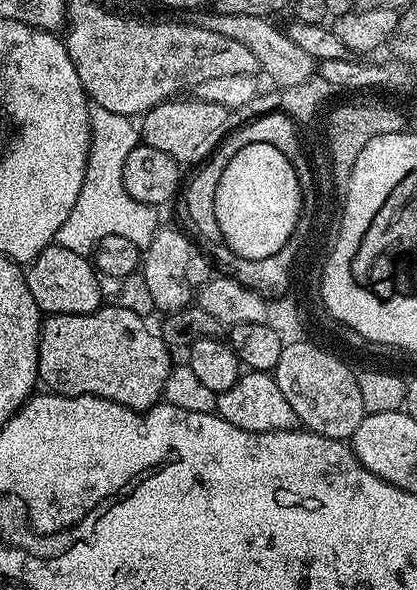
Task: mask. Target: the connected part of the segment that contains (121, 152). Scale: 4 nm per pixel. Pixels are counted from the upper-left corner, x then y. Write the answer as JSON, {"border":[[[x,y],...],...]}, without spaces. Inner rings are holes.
{"border":[[[90,104],[90,127],[92,151],[86,181],[80,190],[80,198],[76,198],[76,206],[72,206],[72,214],[68,214],[64,226],[60,226],[56,242],[68,250],[76,250],[76,254],[89,257],[101,240],[120,234],[120,238],[128,238],[136,242],[140,250],[145,250],[158,233],[159,209],[153,204],[136,202],[124,186],[124,164],[128,162],[128,154],[132,154],[140,143],[139,125],[131,117],[112,114],[112,110],[104,110],[104,106]]]}

